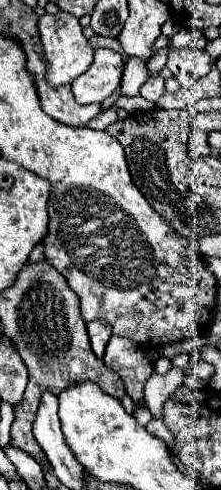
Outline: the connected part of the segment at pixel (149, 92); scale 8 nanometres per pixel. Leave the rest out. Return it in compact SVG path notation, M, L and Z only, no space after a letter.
M155 75L155 77L149 77L147 83L141 87L141 97L145 97L147 101L157 101L159 97L163 97L167 91L165 91L165 79L161 75Z

